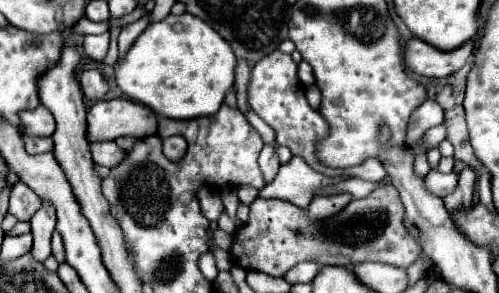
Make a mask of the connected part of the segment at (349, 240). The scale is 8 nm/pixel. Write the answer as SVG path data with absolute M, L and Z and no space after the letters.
M393 184L377 186L365 198L353 198L341 212L327 220L313 222L307 210L285 200L255 198L249 222L239 228L233 248L229 250L235 266L245 270L283 276L299 262L317 262L333 266L353 266L361 262L385 262L399 268L411 266L421 256L417 238L407 232L401 198Z

